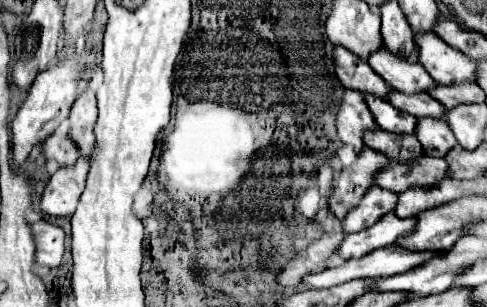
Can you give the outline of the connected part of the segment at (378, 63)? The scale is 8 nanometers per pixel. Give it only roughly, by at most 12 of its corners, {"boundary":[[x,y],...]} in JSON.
{"boundary":[[388,48],[368,64],[396,90],[420,94],[438,84],[414,60]]}

